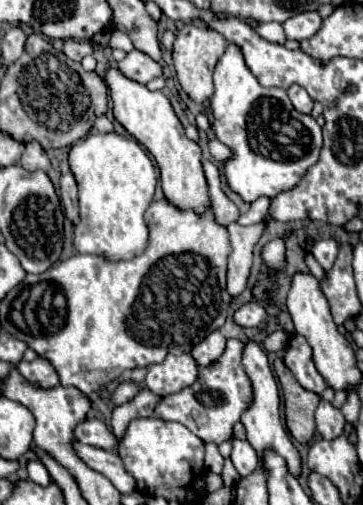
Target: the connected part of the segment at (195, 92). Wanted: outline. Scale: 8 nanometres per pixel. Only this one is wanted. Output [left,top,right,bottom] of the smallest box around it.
[173,23,227,103]

